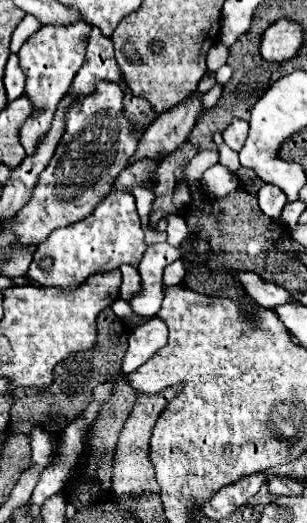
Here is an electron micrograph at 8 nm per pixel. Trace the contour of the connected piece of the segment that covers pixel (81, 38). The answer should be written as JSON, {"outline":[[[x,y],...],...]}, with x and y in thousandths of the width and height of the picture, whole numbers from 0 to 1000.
{"outline":[[[244,42],[225,50],[153,46],[127,61],[114,61],[114,69],[101,69],[101,76],[55,99],[62,126],[81,141],[81,184],[107,195],[107,214],[62,249],[62,268],[88,291],[114,287],[114,272],[166,241],[192,191],[205,187],[205,180],[218,180],[218,168],[231,164],[244,138],[264,130],[277,115],[290,65],[296,65],[296,50],[277,42]]]}

